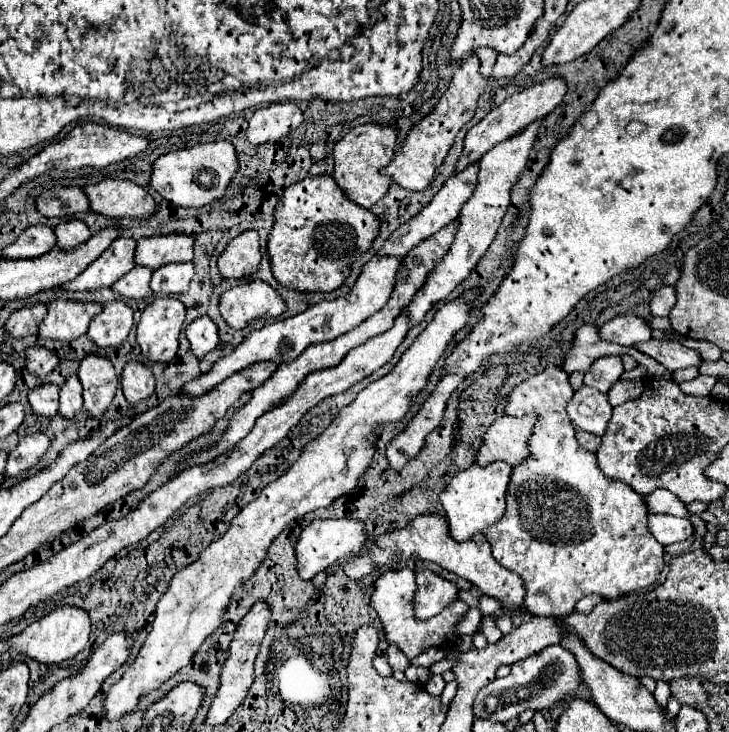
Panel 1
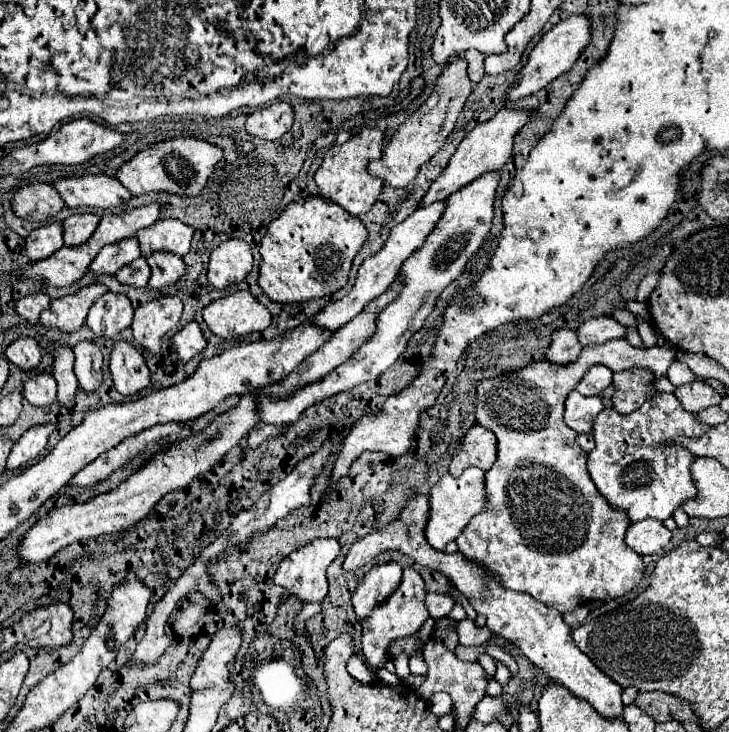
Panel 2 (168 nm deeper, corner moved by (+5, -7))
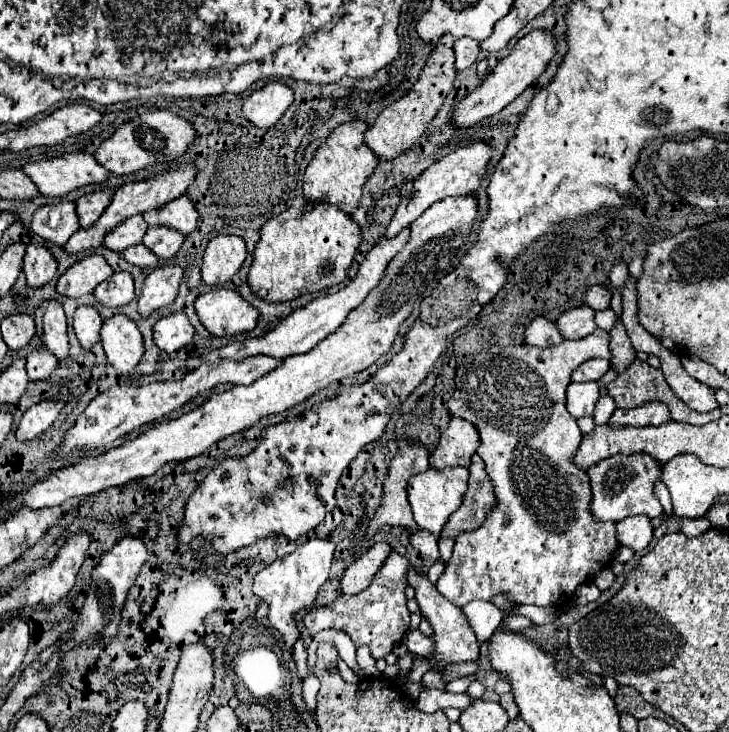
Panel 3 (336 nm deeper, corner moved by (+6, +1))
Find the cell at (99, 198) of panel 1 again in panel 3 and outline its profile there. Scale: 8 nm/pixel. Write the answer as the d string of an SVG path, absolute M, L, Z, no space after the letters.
M64 154L60 158L26 164L22 170L50 198L62 198L82 186L102 186L110 178L110 172L90 154Z

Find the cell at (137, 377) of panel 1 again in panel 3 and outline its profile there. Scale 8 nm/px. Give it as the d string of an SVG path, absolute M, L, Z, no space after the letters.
M116 314L102 324L100 336L106 358L116 372L126 376L140 364L144 356L144 344L142 334L132 320Z

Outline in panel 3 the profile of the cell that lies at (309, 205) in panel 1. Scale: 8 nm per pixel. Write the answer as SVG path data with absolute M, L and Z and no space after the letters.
M308 202L302 210L286 208L262 226L248 284L254 294L268 302L294 300L308 292L322 292L340 284L360 246L360 226L340 208L328 202Z

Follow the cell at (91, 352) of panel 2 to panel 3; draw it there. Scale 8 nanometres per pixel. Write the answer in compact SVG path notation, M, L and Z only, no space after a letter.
M90 306L76 308L74 332L76 332L76 338L78 338L80 346L84 348L84 352L90 352L94 348L94 344L100 342L100 326L102 326L102 320L100 320L96 308L90 308Z

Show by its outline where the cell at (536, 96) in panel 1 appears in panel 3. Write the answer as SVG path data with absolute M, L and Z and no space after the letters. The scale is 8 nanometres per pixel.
M476 140L464 148L458 148L454 152L450 152L448 156L444 156L442 160L438 160L436 164L432 164L416 182L414 182L414 188L412 188L412 196L410 198L404 198L398 208L396 208L396 214L386 230L384 236L396 236L402 228L410 226L430 204L446 198L446 196L460 196L460 194L470 194L470 192L476 192L484 174L486 174L486 166L492 158L492 148L488 148L488 144L484 144L484 140Z

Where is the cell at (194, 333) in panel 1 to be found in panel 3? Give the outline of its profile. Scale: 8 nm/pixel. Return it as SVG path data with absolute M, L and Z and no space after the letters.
M174 312L154 326L154 342L160 350L172 354L176 350L182 350L192 344L194 340L194 326L188 322L188 316L184 312Z

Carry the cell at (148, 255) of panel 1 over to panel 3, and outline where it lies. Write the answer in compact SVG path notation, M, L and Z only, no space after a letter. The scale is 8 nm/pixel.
M180 196L172 202L168 202L162 208L150 210L144 214L144 220L148 226L168 226L168 228L176 228L178 232L182 232L184 236L192 234L196 228L196 220L198 220L198 212L192 206L188 196Z

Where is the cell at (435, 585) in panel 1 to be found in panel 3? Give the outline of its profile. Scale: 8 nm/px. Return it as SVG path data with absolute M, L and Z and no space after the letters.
M392 552L380 572L376 574L374 582L366 588L366 592L360 592L356 596L340 596L334 604L324 608L314 608L304 616L306 630L314 636L320 630L326 628L340 628L344 630L356 646L370 646L372 656L384 658L394 650L396 644L402 642L404 634L410 628L410 610L406 606L406 576L412 570L408 558L400 556L398 552Z

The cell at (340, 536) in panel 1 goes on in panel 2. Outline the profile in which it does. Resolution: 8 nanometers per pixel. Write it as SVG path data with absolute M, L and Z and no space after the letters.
M321 538L313 540L313 544L307 544L295 552L291 552L279 566L279 570L273 576L273 584L285 588L289 594L299 598L301 602L323 602L327 596L325 586L325 570L331 564L331 560L339 554L339 542L335 538Z

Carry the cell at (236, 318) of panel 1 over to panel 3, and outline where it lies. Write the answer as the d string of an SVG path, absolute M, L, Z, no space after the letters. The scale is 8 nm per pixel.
M214 290L194 302L196 314L214 336L234 336L256 328L260 312L250 306L236 290Z

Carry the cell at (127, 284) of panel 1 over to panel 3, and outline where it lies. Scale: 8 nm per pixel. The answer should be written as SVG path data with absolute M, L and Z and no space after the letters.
M136 244L132 248L124 250L124 260L132 266L140 266L140 268L158 268L160 262L158 258L144 246L144 244Z

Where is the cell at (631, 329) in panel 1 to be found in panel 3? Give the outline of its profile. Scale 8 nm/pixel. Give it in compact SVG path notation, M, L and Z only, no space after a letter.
M590 306L572 308L556 320L556 326L564 338L584 338L598 328L594 322L594 314L596 312Z

